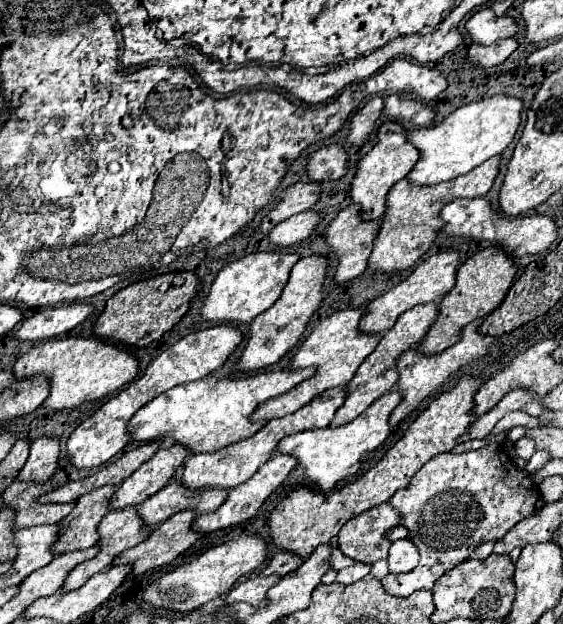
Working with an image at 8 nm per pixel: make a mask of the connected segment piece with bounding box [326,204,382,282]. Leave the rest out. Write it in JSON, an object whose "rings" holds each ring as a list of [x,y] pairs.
{"rings":[[[350,204],[348,208],[344,208],[336,218],[334,222],[330,222],[328,230],[326,230],[326,242],[336,248],[338,252],[338,268],[336,268],[336,282],[346,282],[346,280],[352,280],[356,278],[358,274],[362,274],[366,268],[368,268],[368,258],[372,254],[372,246],[374,246],[374,238],[378,236],[378,230],[380,230],[380,224],[382,224],[382,218],[378,220],[362,220],[360,218],[360,206],[358,204]]]}

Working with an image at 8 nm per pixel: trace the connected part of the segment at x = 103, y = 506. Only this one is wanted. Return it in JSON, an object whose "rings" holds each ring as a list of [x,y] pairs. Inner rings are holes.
{"rings":[[[102,486],[76,502],[76,508],[60,522],[64,532],[54,544],[56,554],[98,544],[98,524],[110,512],[110,498],[116,490],[118,486]]]}

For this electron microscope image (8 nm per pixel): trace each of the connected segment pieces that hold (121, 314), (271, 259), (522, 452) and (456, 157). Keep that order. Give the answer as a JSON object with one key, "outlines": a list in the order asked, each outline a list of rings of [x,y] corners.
{"outlines":[[[[194,272],[160,274],[150,280],[140,280],[114,294],[98,318],[94,332],[100,338],[124,342],[130,346],[146,346],[160,340],[164,332],[172,330],[190,310],[190,302],[200,292],[200,278]]],[[[256,252],[248,254],[236,262],[226,264],[204,300],[202,318],[218,324],[244,324],[254,320],[258,314],[266,312],[280,298],[292,266],[300,260],[298,254],[274,254],[274,252]]],[[[520,438],[518,442],[514,442],[514,450],[518,458],[530,460],[530,456],[534,454],[534,442],[530,438]]],[[[498,94],[458,108],[436,126],[410,130],[408,132],[410,144],[414,144],[420,150],[420,160],[416,162],[410,180],[418,186],[440,184],[474,170],[490,156],[502,154],[514,140],[514,134],[520,126],[520,112],[522,112],[520,98]]]]}

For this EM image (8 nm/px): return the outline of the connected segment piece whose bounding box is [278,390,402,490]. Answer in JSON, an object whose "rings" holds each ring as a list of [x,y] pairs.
{"rings":[[[392,390],[390,394],[384,394],[382,398],[378,398],[372,406],[368,406],[368,410],[364,410],[356,420],[352,420],[348,424],[342,424],[338,428],[314,428],[314,430],[286,436],[278,444],[278,452],[294,456],[306,468],[306,474],[320,488],[330,490],[338,480],[344,480],[344,478],[356,474],[358,466],[368,458],[368,454],[384,444],[384,440],[390,434],[388,418],[390,418],[392,410],[400,404],[400,400],[402,400],[402,392]]]}

